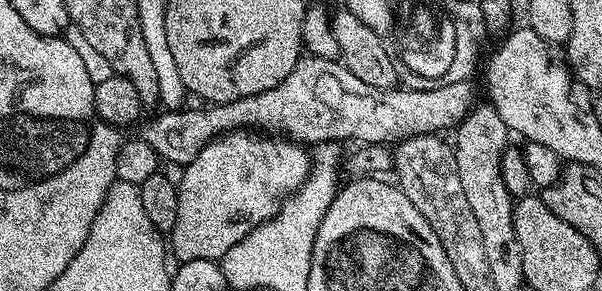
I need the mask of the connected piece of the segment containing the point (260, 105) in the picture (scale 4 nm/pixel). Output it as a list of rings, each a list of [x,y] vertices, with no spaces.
[[[306,54],[292,66],[292,74],[288,74],[280,86],[264,90],[264,94],[252,94],[227,104],[163,111],[163,116],[156,117],[140,136],[165,163],[167,160],[177,166],[190,164],[209,140],[239,130],[277,134],[303,146],[326,146],[338,142],[334,140],[390,146],[409,136],[442,134],[445,128],[456,129],[476,104],[472,85],[470,80],[461,80],[432,90],[401,86],[377,88],[368,86],[368,82],[360,82],[360,78],[337,59]]]

